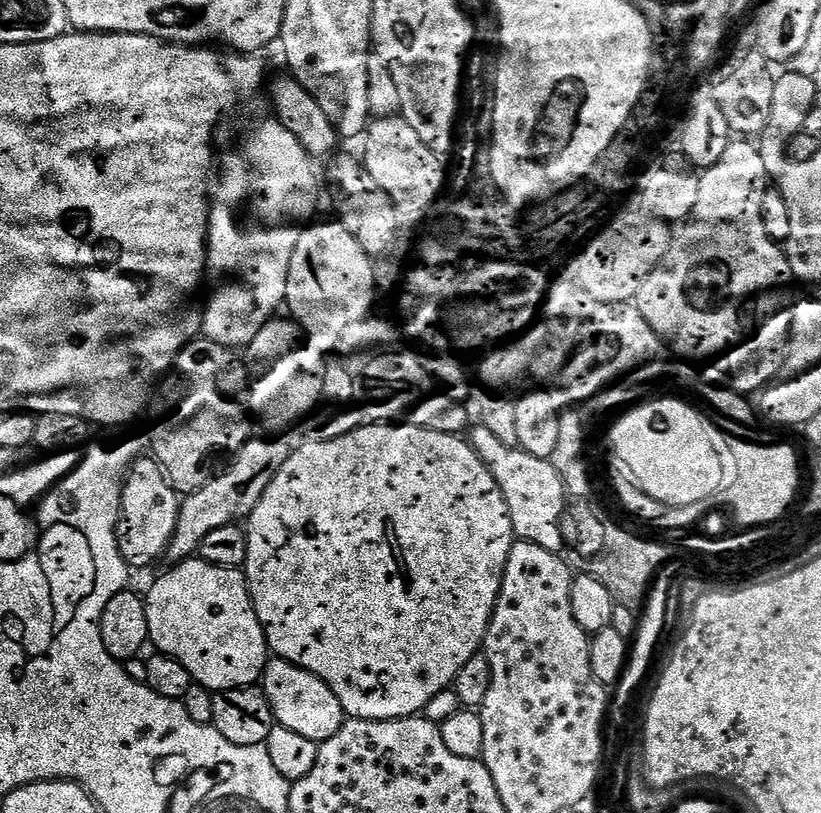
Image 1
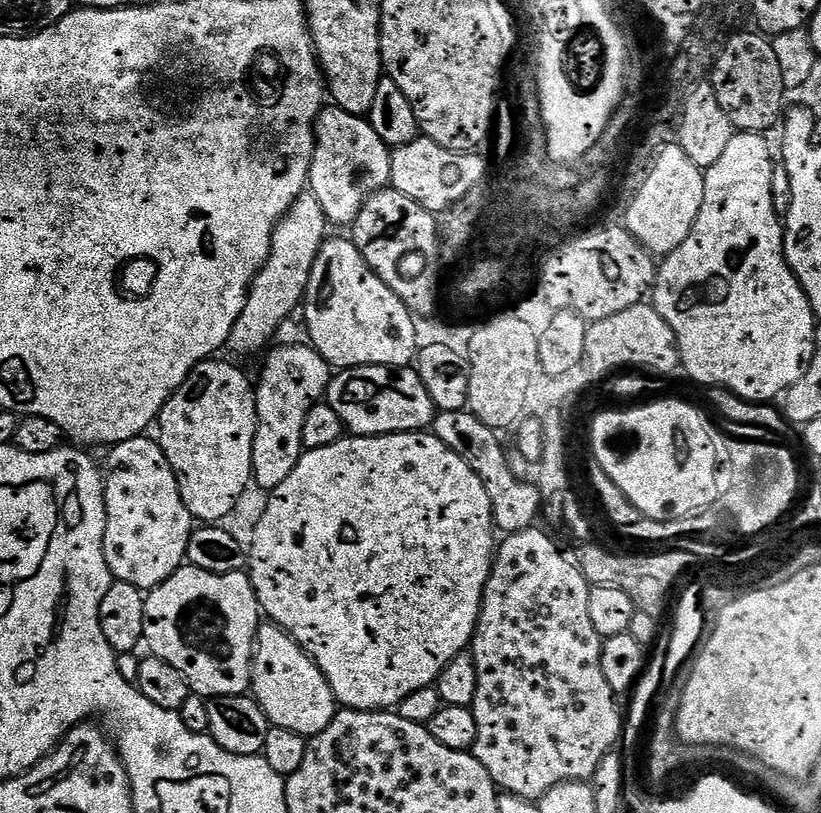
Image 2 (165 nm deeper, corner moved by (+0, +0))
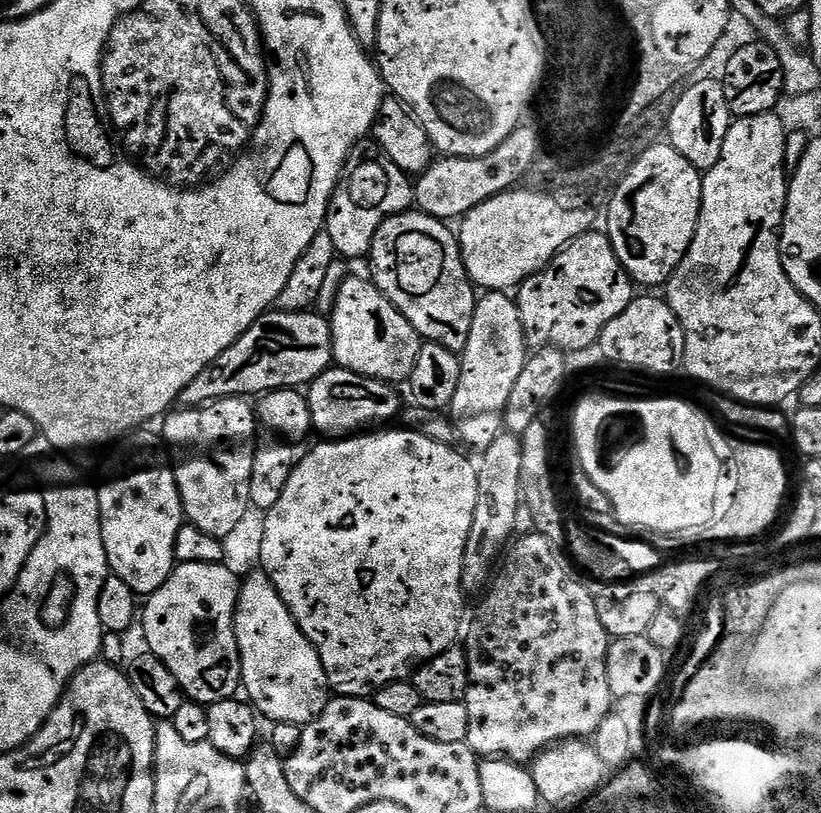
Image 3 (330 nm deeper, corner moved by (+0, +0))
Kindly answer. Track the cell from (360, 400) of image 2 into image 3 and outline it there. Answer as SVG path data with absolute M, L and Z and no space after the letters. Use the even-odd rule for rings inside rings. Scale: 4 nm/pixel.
M339 366L329 367L317 380L312 381L306 395L312 426L317 433L356 434L373 426L384 426L387 420L401 415L402 403L393 385L386 380L375 380L362 374L354 374ZM372 424L372 425L371 425Z

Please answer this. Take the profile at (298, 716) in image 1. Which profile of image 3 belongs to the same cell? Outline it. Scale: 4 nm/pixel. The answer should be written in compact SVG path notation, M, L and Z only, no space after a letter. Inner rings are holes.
M255 570L243 577L240 586L240 601L236 604L236 637L240 651L240 678L243 691L248 691L247 699L261 717L269 716L269 721L281 724L309 724L322 714L325 704L330 699L328 679L324 673L322 662L318 658L318 650L308 641L306 634L294 622L290 610L286 610L286 602L274 590L268 575L262 570Z

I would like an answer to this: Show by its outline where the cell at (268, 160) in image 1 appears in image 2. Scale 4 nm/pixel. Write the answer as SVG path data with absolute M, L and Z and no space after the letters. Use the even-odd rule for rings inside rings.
M310 194L300 196L294 206L280 219L272 235L272 249L264 269L257 274L248 291L242 314L230 334L227 347L240 356L248 356L266 344L273 343L272 335L284 324L292 311L301 307L304 292L310 282L310 270L318 258L318 250L329 235L330 225L324 217L322 206Z

